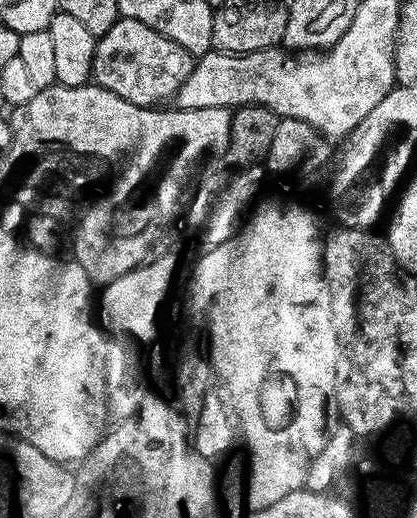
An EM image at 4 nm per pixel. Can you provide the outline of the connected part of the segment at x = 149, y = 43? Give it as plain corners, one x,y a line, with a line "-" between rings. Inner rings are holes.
120,18
95,41
90,57
90,80
130,104
150,108
173,99
193,63
188,52
165,36
142,26
142,22

